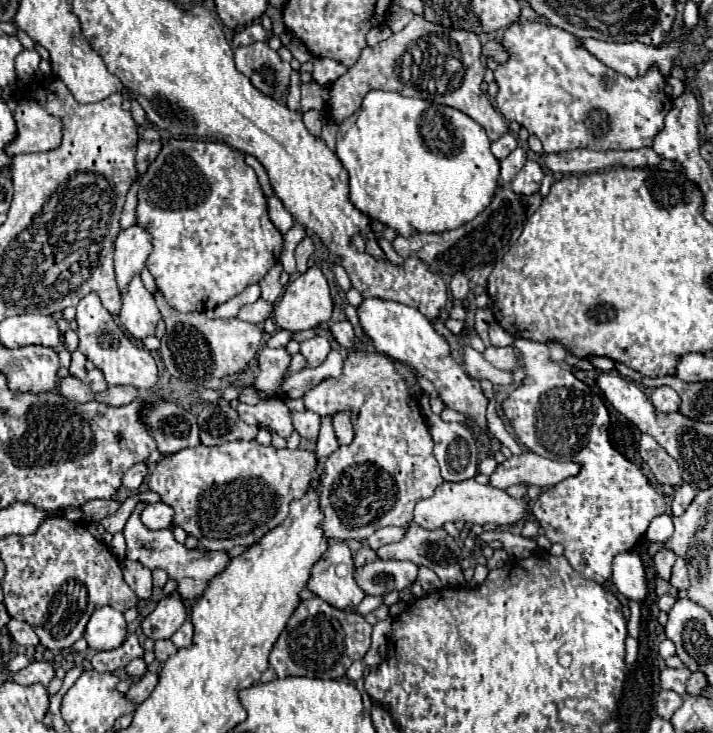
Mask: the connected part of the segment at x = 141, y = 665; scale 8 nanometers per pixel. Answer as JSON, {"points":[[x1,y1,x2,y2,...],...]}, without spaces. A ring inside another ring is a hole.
{"points":[[144,658,132,660,132,662,126,666,126,672,128,672,132,678,140,678,140,676,144,676,144,674,146,674,146,670,148,670,148,666,146,666]]}

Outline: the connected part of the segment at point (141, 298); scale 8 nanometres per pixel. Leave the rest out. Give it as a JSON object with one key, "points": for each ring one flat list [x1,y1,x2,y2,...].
{"points":[[136,274,126,294,122,294,122,310,120,310,120,322,122,326,138,340,154,334,154,328,160,320,160,312,156,308,154,296,144,288,140,274]]}

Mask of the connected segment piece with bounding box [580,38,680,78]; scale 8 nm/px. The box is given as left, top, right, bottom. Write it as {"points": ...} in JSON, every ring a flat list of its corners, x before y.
{"points":[[582,38,580,44,592,56,596,56,602,64,630,78,644,74,654,64,660,66,660,72,664,76,668,76,670,68,680,56,678,42,672,42,662,48,652,48,652,46,640,46,640,42,616,44,616,42,604,42,604,40,594,40,594,38]]}

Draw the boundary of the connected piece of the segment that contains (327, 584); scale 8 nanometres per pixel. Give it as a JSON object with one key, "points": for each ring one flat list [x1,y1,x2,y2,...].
{"points":[[346,542,330,544,326,556,312,568,306,588,332,608,356,614,364,592,354,582,354,560]]}

